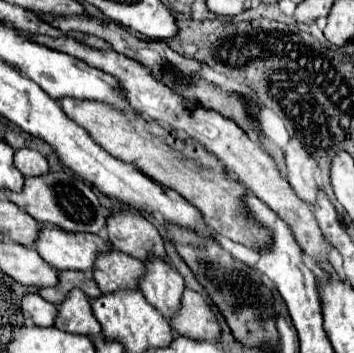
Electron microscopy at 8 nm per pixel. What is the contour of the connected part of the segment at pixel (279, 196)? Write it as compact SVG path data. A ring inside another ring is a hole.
M31 36L31 38L39 40L41 44L47 44L49 48L55 48L57 52L67 52L67 54L83 60L85 64L89 64L93 68L99 68L101 72L107 72L107 74L115 76L115 80L119 80L119 88L123 88L123 92L127 92L127 100L131 104L131 110L135 110L135 112L139 112L143 116L149 116L149 118L157 120L157 122L161 122L161 124L167 124L167 126L171 126L171 128L175 128L179 132L185 132L189 138L193 138L201 146L205 146L211 154L215 154L221 160L221 164L227 168L227 172L233 172L237 176L237 180L247 186L247 190L251 194L255 194L275 214L279 214L283 222L289 224L291 232L295 234L295 240L299 242L299 246L309 256L313 256L319 264L323 260L327 260L331 246L323 238L323 234L321 234L321 230L319 230L319 226L315 222L315 216L311 212L311 206L307 202L303 202L293 192L289 182L279 176L279 170L277 170L273 158L265 150L261 150L261 146L257 142L253 142L233 120L223 118L215 110L203 108L195 100L187 100L187 98L179 96L177 92L167 88L161 80L155 80L151 76L149 68L145 68L143 64L139 64L139 62L135 62L135 60L123 56L123 54L117 54L113 50L103 52L103 50L89 48L89 46L77 42L71 36L63 36L63 40L47 40L45 36Z

